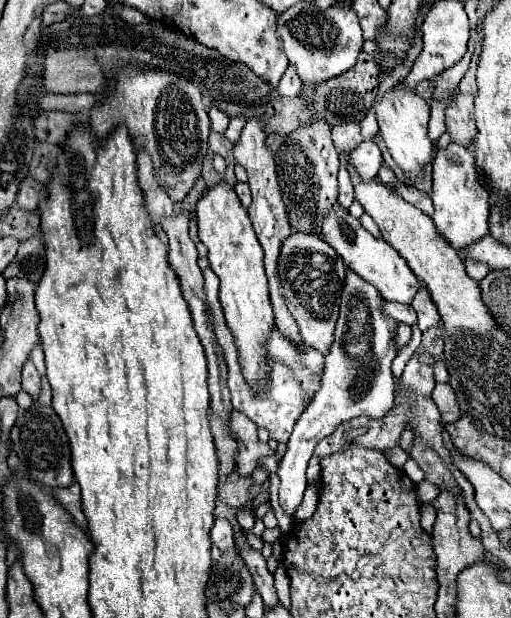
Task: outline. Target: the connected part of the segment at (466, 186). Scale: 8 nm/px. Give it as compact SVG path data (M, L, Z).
M450 143L446 149L438 149L434 165L432 165L432 201L434 201L434 225L438 233L454 247L460 249L464 245L470 245L472 241L478 241L480 237L488 235L488 191L480 183L480 175L474 163L474 155L458 145Z

